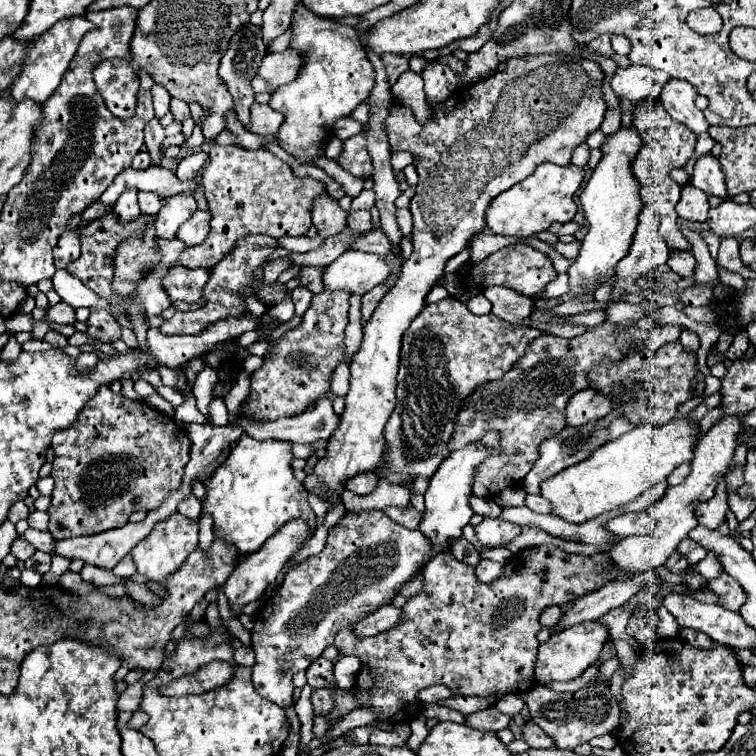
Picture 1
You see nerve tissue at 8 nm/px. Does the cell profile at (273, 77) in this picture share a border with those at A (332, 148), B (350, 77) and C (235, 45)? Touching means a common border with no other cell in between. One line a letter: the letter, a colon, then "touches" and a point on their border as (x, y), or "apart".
A: apart
B: touches (296, 72)
C: touches (259, 64)

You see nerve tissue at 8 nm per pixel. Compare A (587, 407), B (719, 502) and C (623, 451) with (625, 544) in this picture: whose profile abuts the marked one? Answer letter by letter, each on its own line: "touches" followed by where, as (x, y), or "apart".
A: apart
B: touches (705, 501)
C: touches (694, 451)

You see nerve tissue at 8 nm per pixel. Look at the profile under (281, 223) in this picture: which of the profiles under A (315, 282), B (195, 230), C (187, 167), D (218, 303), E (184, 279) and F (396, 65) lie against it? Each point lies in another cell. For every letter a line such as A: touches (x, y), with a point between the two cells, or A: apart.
A: apart
B: touches (208, 232)
C: touches (207, 159)
D: touches (240, 238)
E: touches (193, 268)
F: apart

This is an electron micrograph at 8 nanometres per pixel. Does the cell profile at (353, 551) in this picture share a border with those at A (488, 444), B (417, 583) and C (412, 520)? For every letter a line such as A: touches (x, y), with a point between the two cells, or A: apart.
A: touches (427, 538)
B: touches (402, 586)
C: touches (398, 522)

